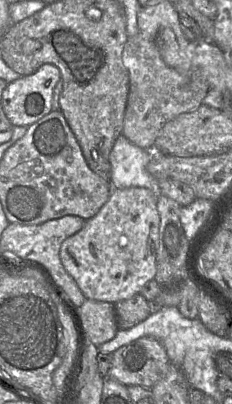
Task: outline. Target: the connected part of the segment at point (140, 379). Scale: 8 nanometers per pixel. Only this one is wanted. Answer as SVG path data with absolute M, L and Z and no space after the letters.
M143 336L112 353L107 377L125 386L152 388L167 374L169 363L163 344L154 337Z

